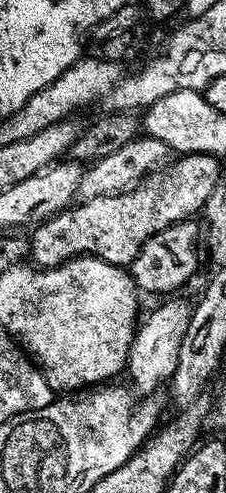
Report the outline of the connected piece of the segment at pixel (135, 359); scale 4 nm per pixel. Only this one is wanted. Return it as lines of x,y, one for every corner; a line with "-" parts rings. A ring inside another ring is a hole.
167,297
160,307
155,307
138,324
135,339
131,343
131,351
127,354
126,374
131,374
130,386
139,393
155,393
159,386
170,380
173,369
177,369
177,353
181,353
181,341
185,341
185,333
191,320
190,302
179,297

